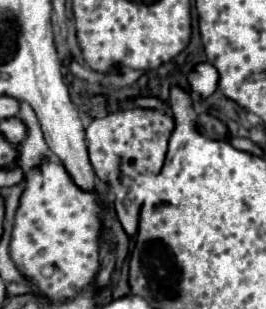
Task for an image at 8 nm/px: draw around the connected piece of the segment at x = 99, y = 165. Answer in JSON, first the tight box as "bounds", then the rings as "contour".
{"bounds":[85,108,175,248],"contour":[[[145,108],[109,112],[101,118],[93,118],[85,130],[91,166],[95,170],[95,176],[115,196],[113,206],[115,206],[115,212],[117,212],[117,218],[119,218],[123,230],[132,236],[129,237],[132,248],[135,246],[133,236],[137,236],[137,230],[139,230],[141,204],[145,202],[149,192],[159,192],[159,172],[161,172],[163,162],[165,164],[167,150],[169,150],[169,138],[175,128],[173,110],[165,113],[163,114],[159,110],[145,110]]]}

